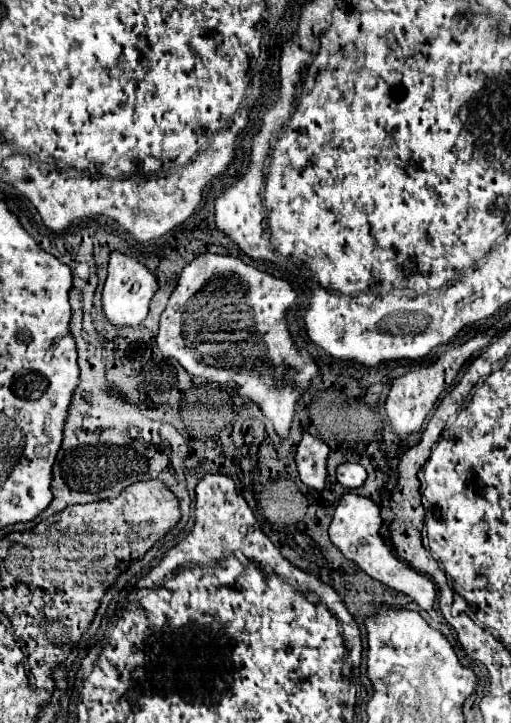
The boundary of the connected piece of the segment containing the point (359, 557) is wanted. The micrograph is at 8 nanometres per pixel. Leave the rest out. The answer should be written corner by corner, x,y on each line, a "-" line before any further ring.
349,491
341,497
341,501
339,501
339,505
333,513
333,521
329,525
329,537
339,547
339,551
347,559
355,561
369,577
389,585
395,591
401,591
401,593
409,595
421,609
431,611
433,601
437,597
433,581
429,577
417,573
407,563
403,563
401,559
395,557
393,549
381,537
381,525
383,525
383,519
379,515
377,503
373,503
369,497
363,497
363,495
357,495
357,493

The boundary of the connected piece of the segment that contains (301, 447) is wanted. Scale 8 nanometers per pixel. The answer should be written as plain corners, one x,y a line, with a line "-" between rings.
307,431
303,433
301,443
297,445
297,469
301,475
301,481
315,491
321,491
327,481
327,457
329,457
329,445

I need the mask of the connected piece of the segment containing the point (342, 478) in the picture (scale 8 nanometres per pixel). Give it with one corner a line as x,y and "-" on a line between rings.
343,463
337,467
337,481
347,489
359,489
367,479
367,471
359,463

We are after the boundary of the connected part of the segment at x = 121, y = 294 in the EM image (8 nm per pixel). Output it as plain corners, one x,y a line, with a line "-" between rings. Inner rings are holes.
119,251
111,253
109,267
107,267
107,281
105,281
105,287
101,293
103,315
109,319
111,325
115,325
115,327
139,325
147,317
149,301
155,291
157,291
157,279
145,265
141,265
137,259
127,257

